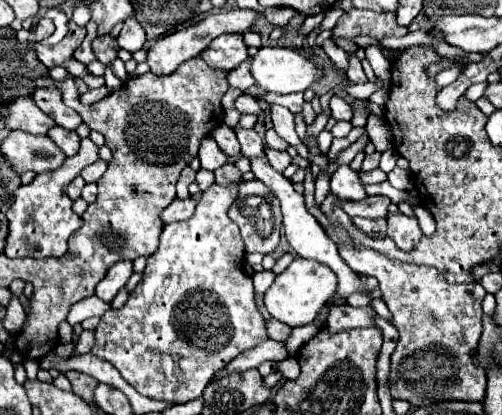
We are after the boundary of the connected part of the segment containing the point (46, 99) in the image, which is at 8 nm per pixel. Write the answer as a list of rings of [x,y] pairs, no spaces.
[[[37,89],[33,95],[33,101],[37,103],[41,111],[45,111],[63,129],[77,129],[81,125],[79,113],[71,111],[63,103],[59,89]]]

